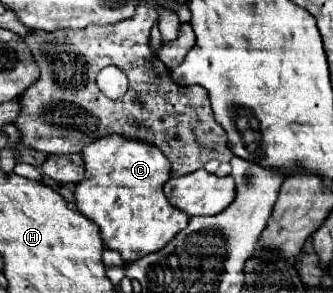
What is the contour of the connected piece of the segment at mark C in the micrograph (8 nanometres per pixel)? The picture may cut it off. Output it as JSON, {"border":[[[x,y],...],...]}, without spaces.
{"border":[[[111,134],[87,144],[83,148],[83,160],[85,160],[85,178],[75,186],[75,204],[83,216],[87,216],[99,226],[105,246],[117,250],[125,262],[135,262],[145,254],[157,252],[167,244],[167,240],[175,236],[175,232],[187,226],[189,218],[179,208],[171,206],[163,194],[163,184],[169,180],[171,164],[159,148]]]}

